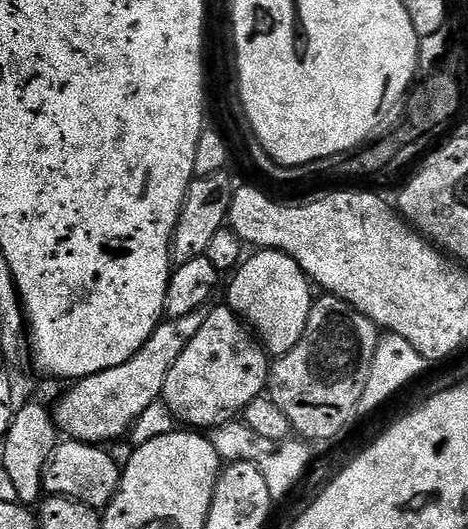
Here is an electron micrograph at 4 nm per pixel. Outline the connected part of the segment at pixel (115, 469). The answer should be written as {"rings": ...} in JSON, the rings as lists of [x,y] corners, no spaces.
{"rings":[[[63,440],[54,449],[50,462],[46,465],[46,472],[42,475],[42,488],[47,494],[55,497],[71,497],[80,503],[90,505],[92,508],[102,511],[109,505],[116,495],[116,491],[122,482],[122,470],[119,462],[114,462],[114,457],[101,445],[89,445],[86,441]]]}

